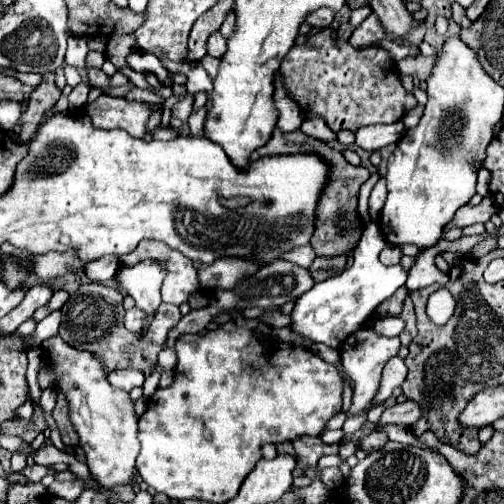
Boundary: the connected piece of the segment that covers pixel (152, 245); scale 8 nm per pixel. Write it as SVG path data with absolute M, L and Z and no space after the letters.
M143 240L143 244L135 248L135 252L129 252L127 256L119 256L121 266L133 266L143 260L159 260L165 264L167 276L163 282L163 302L179 306L187 302L191 292L199 290L193 262L187 260L183 254L175 252L173 248L167 248L167 244Z

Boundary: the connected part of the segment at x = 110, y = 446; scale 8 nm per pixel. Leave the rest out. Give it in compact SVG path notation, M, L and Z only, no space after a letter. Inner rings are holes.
M61 336L45 340L41 350L55 370L57 388L67 398L69 420L79 434L79 448L85 452L91 476L105 488L127 484L133 476L135 458L139 454L137 414L129 392L117 390L109 384L107 372L99 358L95 358L91 352L71 348Z

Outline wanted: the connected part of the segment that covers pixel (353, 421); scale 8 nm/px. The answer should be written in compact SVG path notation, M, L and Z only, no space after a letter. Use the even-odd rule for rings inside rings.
M363 412L363 416L351 416L351 418L347 418L345 424L343 424L343 434L345 434L345 438L353 436L353 434L365 424L365 420L367 420L367 412Z

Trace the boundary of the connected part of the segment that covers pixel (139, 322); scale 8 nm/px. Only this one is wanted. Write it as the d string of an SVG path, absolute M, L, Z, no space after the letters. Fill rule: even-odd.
M131 308L125 312L125 318L123 318L123 324L127 330L131 332L139 332L141 326L143 326L143 320L145 320L145 314L139 310L139 308Z

